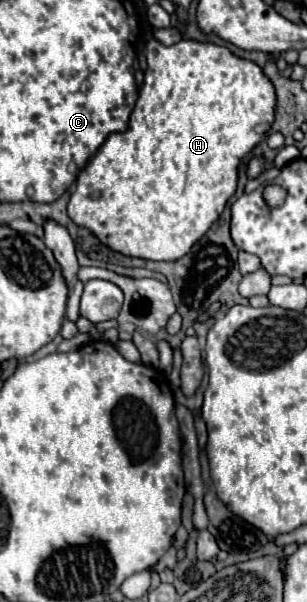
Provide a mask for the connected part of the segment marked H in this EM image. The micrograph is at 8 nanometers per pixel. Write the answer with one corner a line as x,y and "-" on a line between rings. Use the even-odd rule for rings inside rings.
150,39
146,45
146,59
148,59
148,69
144,73
144,83
140,87
140,97
136,101
136,107
130,115
128,129
124,133
114,133
106,139
106,143
98,149
94,159
86,165
86,169
78,175
76,181
76,191
70,197
68,203
68,217
78,225
90,229
102,245
106,245
112,251
118,251
128,257
140,257
140,259
150,259
150,261
174,261
186,255
190,247
206,235
206,231
212,227
212,223
222,215
228,199
236,191
238,183
238,165
246,153
252,151
254,145
258,145
264,135
268,133
272,121
274,121
274,87
272,83
264,77
262,69
250,61
244,61
240,57
234,57
226,47
218,47
212,43
198,43
198,41
178,41
172,47
164,47
156,39

